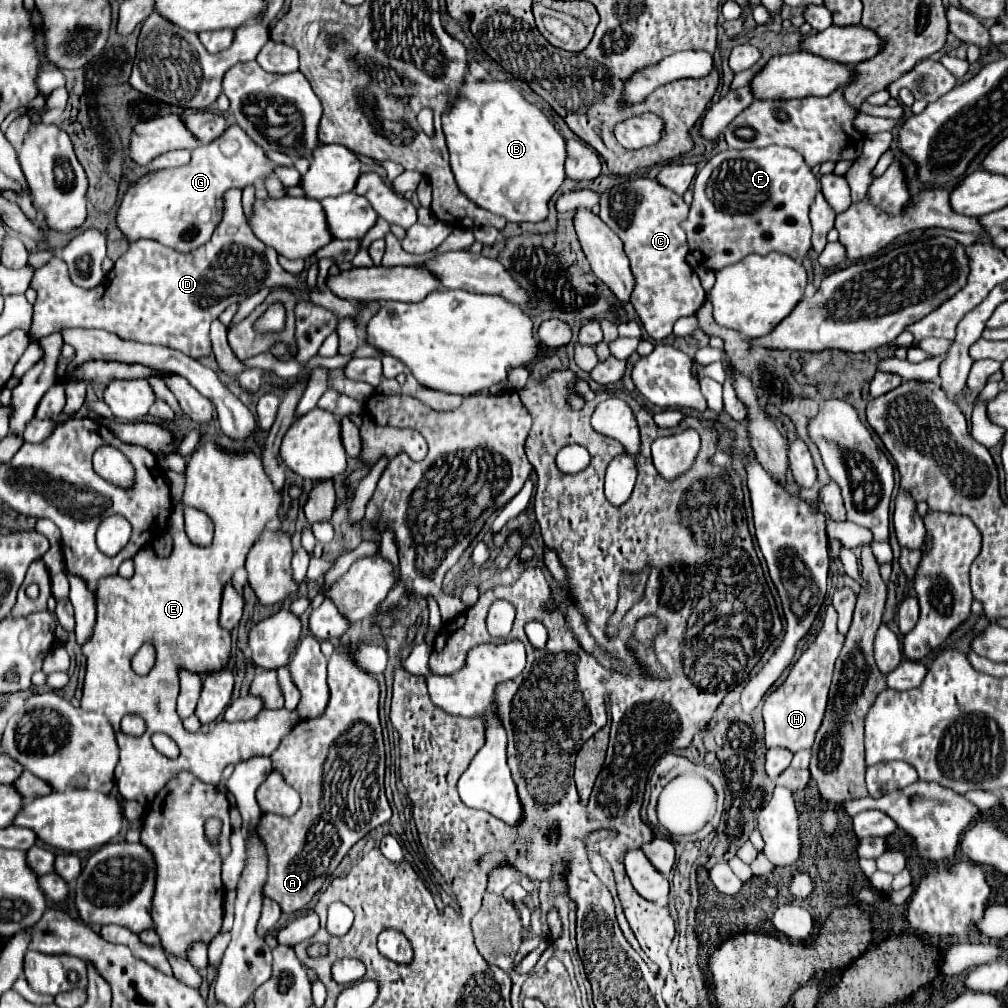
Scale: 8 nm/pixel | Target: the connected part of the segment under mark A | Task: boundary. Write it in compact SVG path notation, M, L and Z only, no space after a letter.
M335 651L335 653L331 655L331 659L329 659L329 667L327 667L327 683L329 683L329 691L331 691L331 697L329 697L329 703L327 703L327 707L325 707L325 713L323 713L323 715L319 715L319 717L315 717L315 719L307 719L305 723L297 723L297 725L295 725L295 727L293 727L293 729L291 729L291 731L289 731L289 733L287 733L287 735L285 735L283 739L281 739L281 743L279 743L279 747L277 747L277 749L275 749L275 753L271 755L271 765L273 765L273 771L277 771L277 773L281 773L281 775L283 775L283 779L285 779L285 783L287 783L289 787L293 787L295 791L299 791L299 795L301 795L301 807L299 807L299 811L297 811L295 815L291 815L291 817L285 817L285 815L275 815L275 813L265 813L265 815L261 817L261 821L259 821L259 825L257 825L257 831L259 831L259 837L263 839L263 843L265 843L265 847L267 847L267 861L269 861L269 863L267 863L267 883L263 885L263 897L267 897L267 899L271 899L271 901L275 901L275 903L277 903L277 905L281 907L281 911L283 911L283 913L295 913L295 911L299 911L299 909L303 909L303 907L305 907L305 905L307 905L309 901L311 901L311 897L313 897L313 895L315 895L315 893L319 891L319 887L323 885L323 881L325 881L325 877L329 875L327 871L335 871L335 869L337 869L337 865L341 863L341 859L343 859L343 857L347 855L347 851L349 851L349 849L351 849L351 847L353 847L353 845L355 845L355 843L357 843L357 841L359 841L361 837L365 837L365 835L367 835L367 833L369 833L371 829L375 829L375 827L379 827L381 823L385 823L385 821L389 821L392 816L392 809L391 809L391 815L387 813L387 817L383 817L383 815L377 815L375 819L373 819L373 817L369 817L369 819L347 819L347 817L339 817L339 815L331 815L331 811L323 811L323 809L321 809L321 777L323 777L323 765L325 765L325 761L327 761L327 751L329 751L329 749L331 749L331 747L335 745L335 741L339 739L339 735L343 735L343 733L347 733L347 731L349 731L351 727L355 727L355 723L367 723L367 725L369 725L369 731L371 731L371 733L361 733L361 741L369 741L369 751L373 751L373 749L375 749L375 751L377 751L377 749L383 749L383 753L376 753L376 755L378 756L378 763L377 763L377 768L374 771L376 775L376 781L377 783L383 783L383 789L384 789L385 768L386 768L384 741L383 741L383 747L379 745L379 743L381 743L381 739L383 739L383 735L382 735L381 723L379 723L379 707L377 707L377 701L379 701L379 687L377 687L377 681L375 681L375 677L373 677L373 675L367 675L365 671L359 671L359 667L355 667L355 665L351 665L351 661L347 659L347 651Z

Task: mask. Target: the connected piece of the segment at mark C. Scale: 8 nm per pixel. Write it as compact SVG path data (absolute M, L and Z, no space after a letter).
M633 177L633 179L627 179L619 185L613 185L607 191L603 191L601 199L599 199L599 207L601 207L599 217L623 241L625 253L631 261L631 271L637 279L635 291L631 293L631 303L633 303L633 307L635 307L635 311L637 311L637 315L643 323L643 329L645 329L645 333L651 341L661 341L661 339L665 339L667 335L673 333L673 325L675 325L677 319L695 315L697 309L705 303L705 291L699 283L699 277L685 261L689 249L687 249L685 231L681 229L681 221L687 217L689 205L683 201L681 195L663 187L657 179Z

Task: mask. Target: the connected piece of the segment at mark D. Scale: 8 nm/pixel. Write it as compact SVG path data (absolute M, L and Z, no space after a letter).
M231 189L225 193L223 219L217 225L217 229L213 231L213 237L203 247L199 247L187 255L171 251L155 241L141 239L139 243L129 245L125 255L121 255L119 261L115 261L111 275L107 275L95 289L89 289L89 291L75 287L71 283L71 279L67 275L67 265L63 263L63 259L51 257L43 267L39 267L35 271L29 287L37 291L37 301L33 304L33 322L31 331L29 331L31 337L38 337L34 338L35 340L63 331L63 329L69 329L69 327L101 327L101 329L107 329L107 331L119 335L121 339L171 347L185 355L191 355L193 359L199 359L199 357L211 353L209 325L213 323L213 319L217 319L229 305L251 297L253 293L257 293L263 287L269 287L269 289L285 287L291 291L309 293L311 303L323 305L323 307L335 311L335 315L339 315L339 319L349 317L349 315L357 317L359 331L361 333L365 331L365 319L357 313L357 309L355 309L355 305L351 305L351 301L339 299L337 295L331 295L331 291L327 291L327 289L317 289L317 287L309 289L305 271L301 271L299 275L285 271L277 261L277 253L271 251L269 247L267 247L267 257L265 257L265 245L251 233L251 229L247 225L247 217L241 207L241 191L239 189Z

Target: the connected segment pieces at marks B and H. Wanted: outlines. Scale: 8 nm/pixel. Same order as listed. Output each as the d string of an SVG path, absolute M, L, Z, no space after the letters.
M465 81L455 105L443 113L443 133L451 155L451 169L459 189L479 207L505 217L507 221L543 221L549 215L549 201L565 181L565 139L535 105L527 103L509 81Z
M829 605L823 617L823 629L817 639L809 645L809 649L797 659L791 667L789 677L771 693L763 703L763 721L765 721L765 745L789 749L791 753L811 747L815 739L815 731L823 719L823 711L827 707L827 693L831 685L831 671L835 659L839 655L839 647L843 645L843 635L837 633L837 611Z

